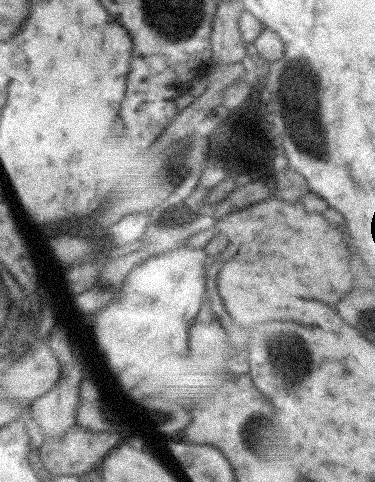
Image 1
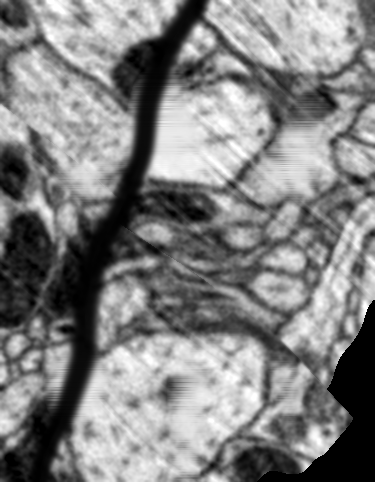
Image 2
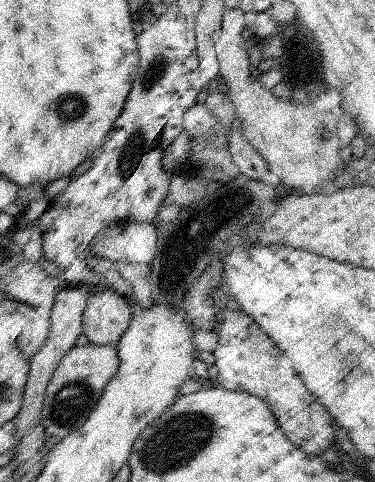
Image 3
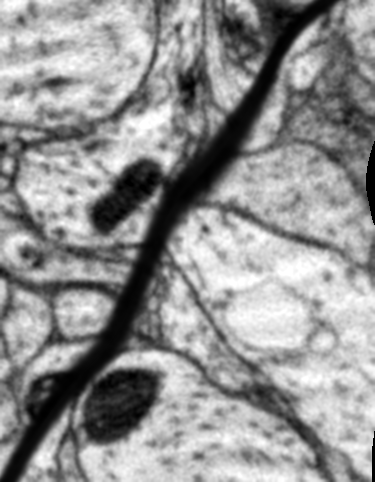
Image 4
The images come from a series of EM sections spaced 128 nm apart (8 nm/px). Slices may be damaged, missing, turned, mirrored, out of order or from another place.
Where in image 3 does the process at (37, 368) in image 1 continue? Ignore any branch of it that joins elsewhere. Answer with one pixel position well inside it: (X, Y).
(73, 393)

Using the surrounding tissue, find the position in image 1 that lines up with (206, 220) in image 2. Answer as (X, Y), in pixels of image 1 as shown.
(94, 281)

